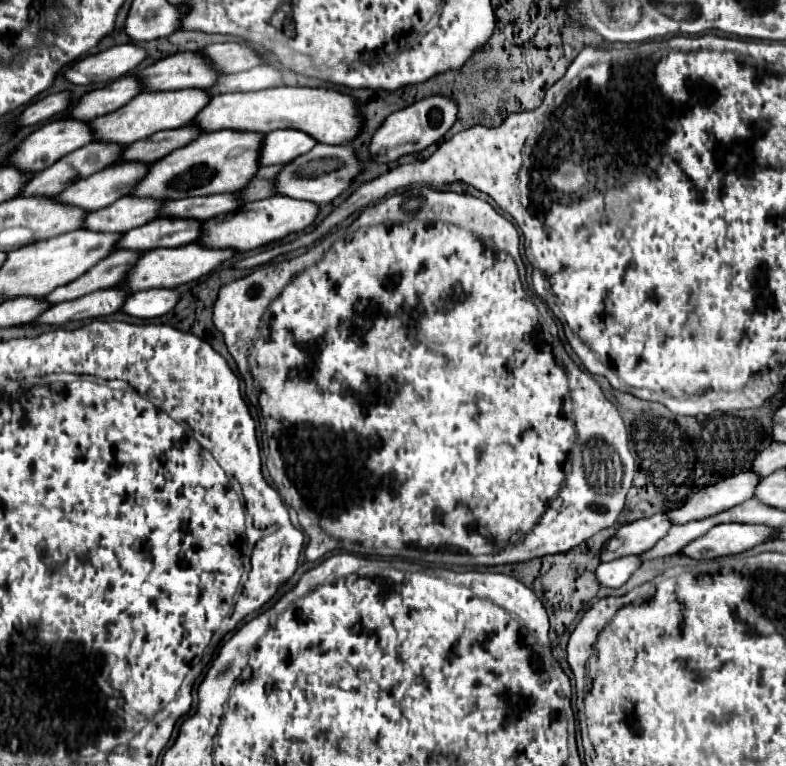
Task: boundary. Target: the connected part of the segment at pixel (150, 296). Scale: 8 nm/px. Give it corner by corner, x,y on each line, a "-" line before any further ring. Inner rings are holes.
176,289
136,291
134,295
130,295
130,299
126,299
122,311
132,317
154,319
172,311
178,301
180,301
180,293

